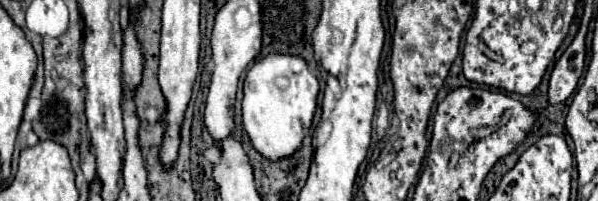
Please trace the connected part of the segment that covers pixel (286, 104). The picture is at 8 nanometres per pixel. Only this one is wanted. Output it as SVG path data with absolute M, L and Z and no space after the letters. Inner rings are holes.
M267 55L247 73L243 93L243 127L255 151L273 163L293 157L313 123L319 95L319 81L307 63L297 55Z

